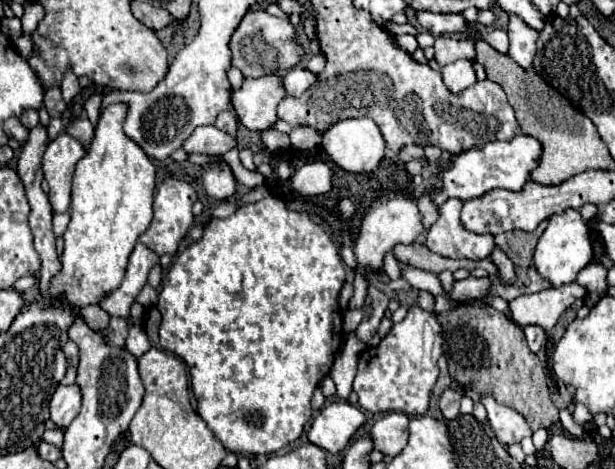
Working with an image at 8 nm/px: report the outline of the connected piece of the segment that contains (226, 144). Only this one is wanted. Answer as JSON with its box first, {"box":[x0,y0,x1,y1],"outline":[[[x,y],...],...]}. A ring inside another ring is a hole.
{"box":[183,127,237,155],"outline":[[[197,127],[189,139],[185,139],[183,149],[187,153],[207,153],[207,155],[223,155],[231,147],[237,145],[237,139],[219,131],[217,127]]]}

